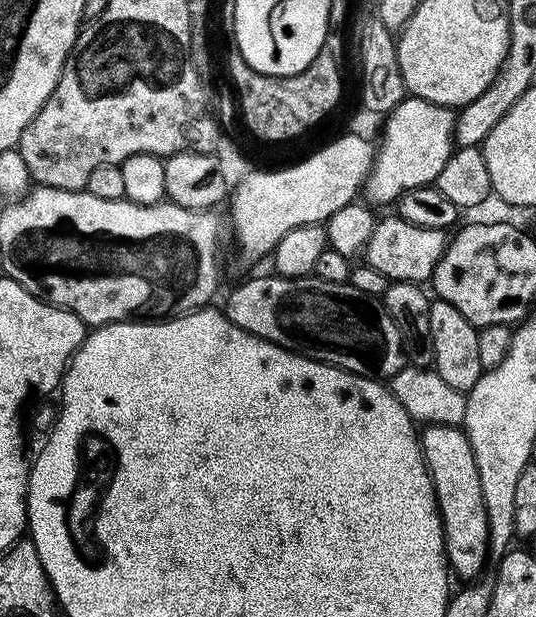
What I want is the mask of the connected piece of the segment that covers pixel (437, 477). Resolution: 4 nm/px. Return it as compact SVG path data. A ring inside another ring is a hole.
M433 423L422 428L419 443L423 447L423 460L427 462L427 472L431 475L435 500L439 502L439 516L443 522L443 540L450 570L456 576L459 574L463 581L476 580L484 574L483 566L488 566L489 563L489 521L486 517L485 499L482 496L481 477L477 473L477 461L473 457L467 433L462 426L450 427L444 423Z

